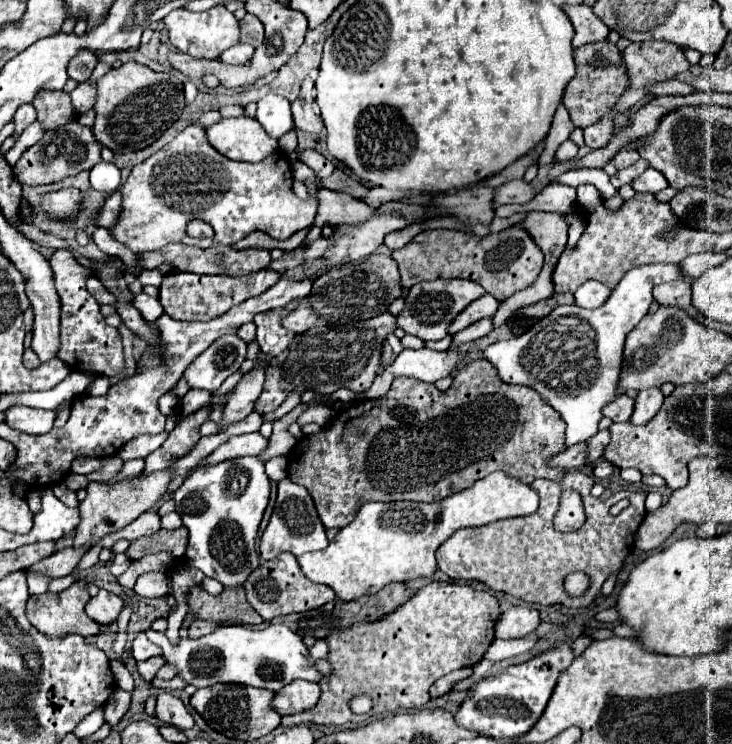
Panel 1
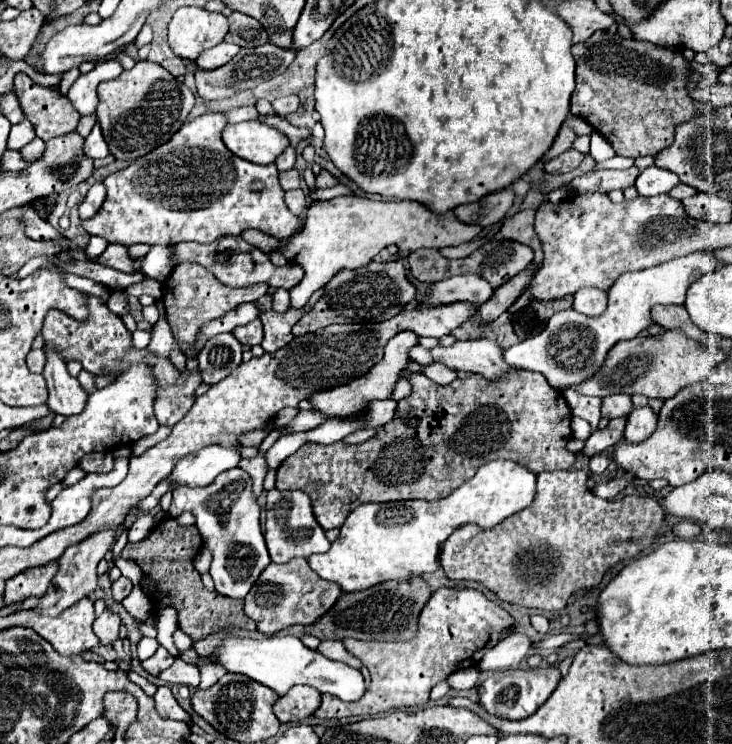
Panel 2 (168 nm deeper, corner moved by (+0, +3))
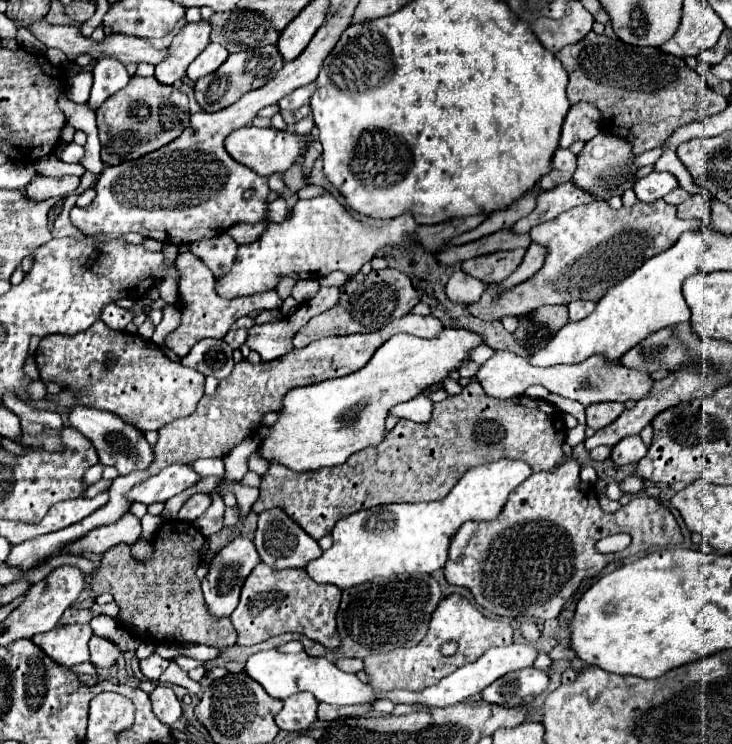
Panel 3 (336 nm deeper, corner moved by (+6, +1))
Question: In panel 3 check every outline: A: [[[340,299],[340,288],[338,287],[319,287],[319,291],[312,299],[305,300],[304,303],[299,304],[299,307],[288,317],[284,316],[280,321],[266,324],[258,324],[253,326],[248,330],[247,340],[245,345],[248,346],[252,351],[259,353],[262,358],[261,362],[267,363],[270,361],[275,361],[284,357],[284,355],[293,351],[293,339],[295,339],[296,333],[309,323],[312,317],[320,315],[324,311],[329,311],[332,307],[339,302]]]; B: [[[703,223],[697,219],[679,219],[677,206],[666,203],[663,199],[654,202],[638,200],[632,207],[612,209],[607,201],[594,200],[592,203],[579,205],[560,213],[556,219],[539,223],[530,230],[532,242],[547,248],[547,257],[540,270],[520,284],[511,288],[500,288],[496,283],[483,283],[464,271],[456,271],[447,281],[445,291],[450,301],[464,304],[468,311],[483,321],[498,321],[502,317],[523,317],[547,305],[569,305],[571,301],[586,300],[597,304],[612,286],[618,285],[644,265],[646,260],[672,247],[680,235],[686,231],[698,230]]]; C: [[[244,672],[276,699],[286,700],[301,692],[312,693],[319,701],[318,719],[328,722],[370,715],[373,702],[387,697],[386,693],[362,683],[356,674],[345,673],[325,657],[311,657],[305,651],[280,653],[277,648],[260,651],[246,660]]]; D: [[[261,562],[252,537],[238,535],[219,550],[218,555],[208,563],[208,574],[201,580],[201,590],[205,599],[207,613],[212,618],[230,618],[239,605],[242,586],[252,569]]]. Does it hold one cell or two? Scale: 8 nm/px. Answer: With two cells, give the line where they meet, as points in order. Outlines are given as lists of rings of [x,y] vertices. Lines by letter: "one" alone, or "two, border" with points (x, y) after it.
A: one
B: two, border (486, 284), (479, 297), (467, 306)
C: two, border (319, 702), (323, 701), (339, 705), (372, 702)
D: one

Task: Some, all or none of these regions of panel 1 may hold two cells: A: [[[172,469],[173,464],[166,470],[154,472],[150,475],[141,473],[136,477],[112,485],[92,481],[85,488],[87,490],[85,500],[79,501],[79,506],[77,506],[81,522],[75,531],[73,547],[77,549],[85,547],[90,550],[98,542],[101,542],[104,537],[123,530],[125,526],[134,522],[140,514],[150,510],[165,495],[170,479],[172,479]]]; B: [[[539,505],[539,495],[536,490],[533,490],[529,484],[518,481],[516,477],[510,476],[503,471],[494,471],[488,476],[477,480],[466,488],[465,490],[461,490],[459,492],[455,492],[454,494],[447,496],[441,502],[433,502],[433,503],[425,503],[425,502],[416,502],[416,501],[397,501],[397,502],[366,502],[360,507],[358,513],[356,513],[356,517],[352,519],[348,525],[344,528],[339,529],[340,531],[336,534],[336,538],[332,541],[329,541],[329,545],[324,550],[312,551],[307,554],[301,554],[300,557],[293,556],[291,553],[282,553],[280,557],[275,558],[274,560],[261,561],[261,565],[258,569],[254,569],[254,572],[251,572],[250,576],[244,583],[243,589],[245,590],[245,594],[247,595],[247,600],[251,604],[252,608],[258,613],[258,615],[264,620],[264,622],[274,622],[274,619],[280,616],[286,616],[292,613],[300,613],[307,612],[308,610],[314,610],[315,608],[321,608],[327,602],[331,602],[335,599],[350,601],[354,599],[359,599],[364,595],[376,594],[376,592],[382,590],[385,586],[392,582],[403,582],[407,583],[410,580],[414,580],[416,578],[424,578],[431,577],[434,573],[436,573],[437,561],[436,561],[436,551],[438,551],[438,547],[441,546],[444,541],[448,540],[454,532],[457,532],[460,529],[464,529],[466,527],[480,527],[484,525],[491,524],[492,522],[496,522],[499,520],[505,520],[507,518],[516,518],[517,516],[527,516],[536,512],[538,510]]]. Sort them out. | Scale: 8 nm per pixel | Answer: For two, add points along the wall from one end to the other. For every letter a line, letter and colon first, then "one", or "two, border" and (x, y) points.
A: one
B: two, border (297, 557), (296, 559), (301, 571), (313, 581), (327, 585), (337, 598)

